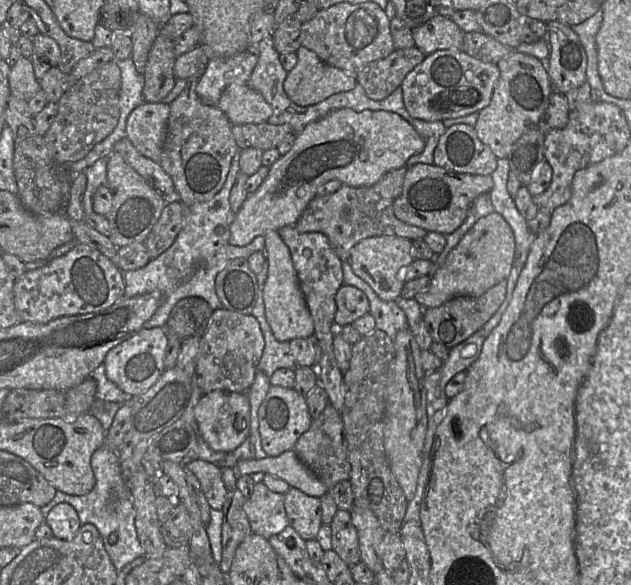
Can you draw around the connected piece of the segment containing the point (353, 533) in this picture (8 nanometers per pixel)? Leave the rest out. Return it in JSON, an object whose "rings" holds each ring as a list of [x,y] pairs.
{"rings":[[[338,509],[332,522],[331,540],[332,550],[349,566],[361,561],[357,530],[352,524],[349,511]]]}

